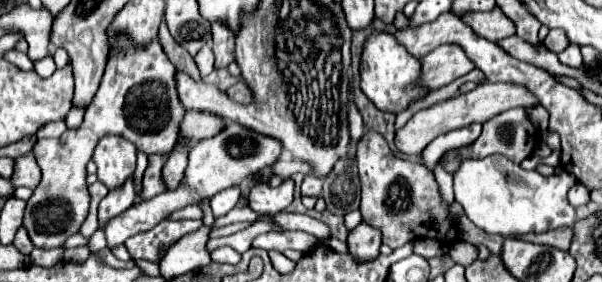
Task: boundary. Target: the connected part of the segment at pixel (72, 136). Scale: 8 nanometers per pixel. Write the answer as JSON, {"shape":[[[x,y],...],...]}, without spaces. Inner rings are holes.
{"shape":[[[119,38],[119,52],[111,52],[101,86],[87,106],[85,120],[77,130],[67,130],[59,138],[37,140],[35,156],[43,172],[39,186],[27,200],[23,226],[33,246],[51,250],[63,246],[65,240],[79,232],[89,212],[89,190],[85,182],[85,166],[93,156],[93,148],[107,134],[119,134],[133,142],[139,152],[169,154],[179,138],[179,126],[185,116],[185,106],[177,96],[175,66],[165,56],[159,40],[145,48],[135,48],[125,38]]]}

